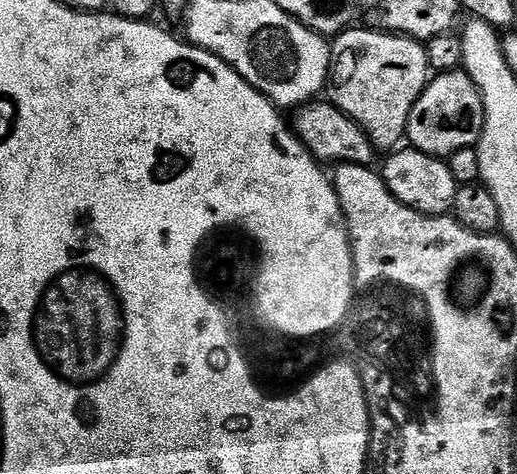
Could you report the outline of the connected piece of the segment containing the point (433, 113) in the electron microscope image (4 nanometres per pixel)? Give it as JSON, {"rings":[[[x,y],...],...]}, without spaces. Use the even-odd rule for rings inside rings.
{"rings":[[[465,69],[438,72],[427,82],[424,92],[412,108],[406,138],[413,149],[445,159],[460,148],[477,147],[485,119],[482,93],[466,75]]]}

